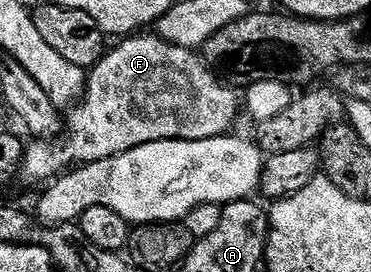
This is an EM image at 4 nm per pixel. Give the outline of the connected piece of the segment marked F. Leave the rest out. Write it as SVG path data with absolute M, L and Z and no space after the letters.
M135 33L130 37L124 38L122 41L110 48L104 54L96 67L90 68L87 85L83 93L83 98L70 108L71 116L68 114L65 119L65 136L52 137L50 139L36 138L35 143L28 142L23 153L23 165L21 168L22 178L27 178L31 183L43 183L54 180L56 177L64 174L68 169L74 168L76 165L84 163L96 163L97 161L105 161L114 155L125 153L129 149L137 149L137 145L149 145L153 141L165 141L166 139L184 139L185 141L201 141L202 139L215 139L219 135L226 135L232 130L231 126L235 123L235 118L239 115L239 107L241 111L241 95L234 91L230 82L224 81L213 70L212 64L208 63L206 58L198 50L190 47L182 47L181 45L173 45L169 41L165 41L157 33L151 35L143 35L147 33Z

